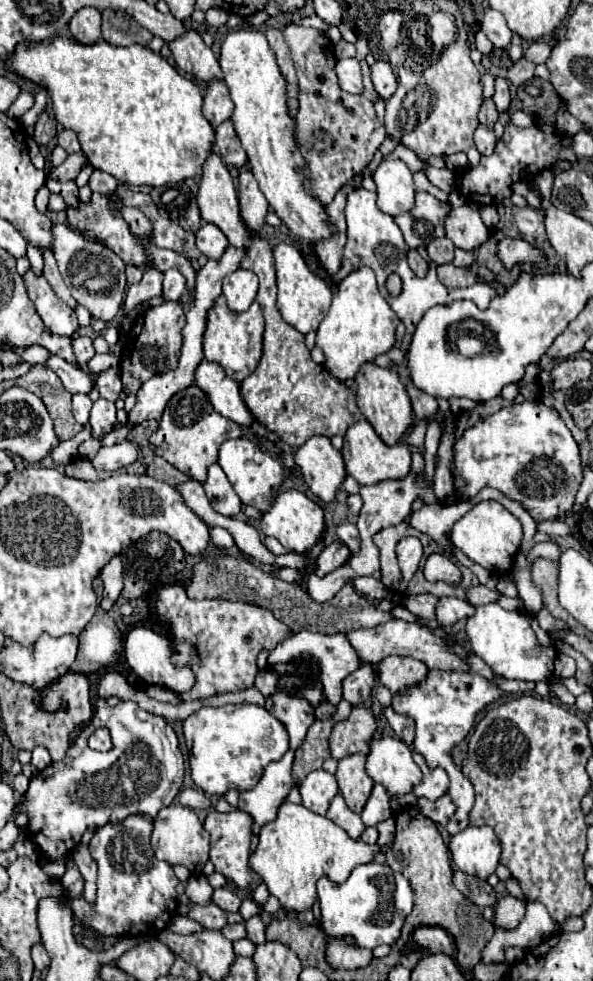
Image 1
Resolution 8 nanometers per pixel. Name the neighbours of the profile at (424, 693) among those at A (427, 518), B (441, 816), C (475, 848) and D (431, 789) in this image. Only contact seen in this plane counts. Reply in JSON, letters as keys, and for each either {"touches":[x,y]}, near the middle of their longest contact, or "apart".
{"A":"apart","B":{"touches":[455,806]},"C":{"touches":[459,831]},"D":{"touches":[434,768]}}

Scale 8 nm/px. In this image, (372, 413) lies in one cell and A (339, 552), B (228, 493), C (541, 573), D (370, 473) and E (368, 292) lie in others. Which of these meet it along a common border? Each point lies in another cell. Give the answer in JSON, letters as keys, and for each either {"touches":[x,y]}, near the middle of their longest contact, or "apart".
{"A":"apart","B":"apart","C":"apart","D":{"touches":[379,436]},"E":{"touches":[361,367]}}

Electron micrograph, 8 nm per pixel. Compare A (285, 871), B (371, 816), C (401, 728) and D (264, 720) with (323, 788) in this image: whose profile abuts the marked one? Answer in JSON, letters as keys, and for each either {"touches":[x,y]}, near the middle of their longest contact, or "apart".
{"A":{"touches":[311,810]},"B":"apart","C":"apart","D":"apart"}

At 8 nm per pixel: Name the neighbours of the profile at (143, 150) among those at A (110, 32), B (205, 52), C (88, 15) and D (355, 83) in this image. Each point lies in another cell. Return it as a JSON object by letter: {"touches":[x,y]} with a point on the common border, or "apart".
{"A":{"touches":[123,45]},"B":{"touches":[181,71]},"C":{"touches":[85,44]},"D":"apart"}

